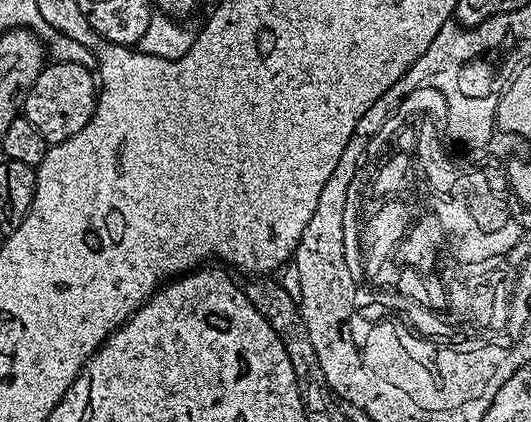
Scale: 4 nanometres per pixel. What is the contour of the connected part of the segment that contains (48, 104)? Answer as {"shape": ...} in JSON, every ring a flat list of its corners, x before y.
{"shape":[[52,61,45,64,24,97,22,116,38,127,42,139,46,139,49,145,57,145,70,139,70,135,78,135,78,131,90,123,92,113,96,110,97,92,98,81,93,70,78,63]]}

